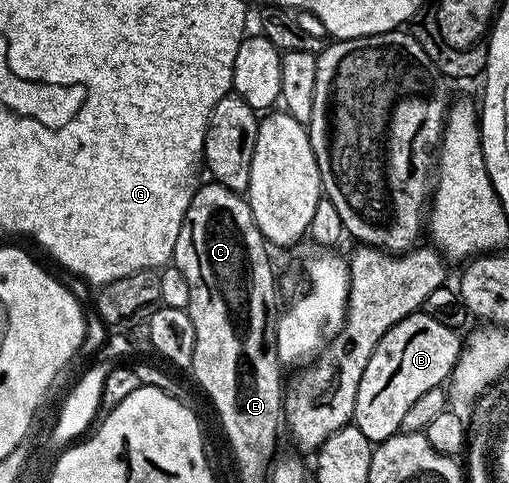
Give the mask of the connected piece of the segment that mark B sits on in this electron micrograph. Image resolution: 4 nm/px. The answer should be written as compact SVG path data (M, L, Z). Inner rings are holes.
M415 314L406 316L400 322L396 322L396 326L392 326L388 330L388 334L384 334L384 338L380 338L380 342L376 346L376 350L372 350L372 358L368 358L368 366L364 366L364 378L360 378L360 390L356 390L356 406L354 407L354 418L352 423L360 430L360 434L364 434L364 438L368 438L372 442L381 442L387 440L389 436L395 435L401 429L404 422L404 414L412 406L412 402L416 402L416 398L420 398L420 394L424 394L424 390L432 390L439 386L445 385L450 379L450 373L453 372L455 366L464 352L463 337L458 337L459 333L455 329L444 326L444 322L440 322L434 315Z

